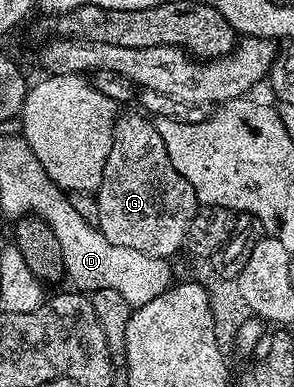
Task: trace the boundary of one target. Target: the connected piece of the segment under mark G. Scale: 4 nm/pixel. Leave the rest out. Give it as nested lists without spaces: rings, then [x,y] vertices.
[[[137,113],[118,116],[113,123],[111,151],[95,186],[95,224],[105,238],[115,243],[115,247],[131,247],[131,251],[143,251],[143,255],[169,259],[176,249],[184,246],[187,227],[197,214],[199,202],[191,183],[187,183],[187,179],[175,171],[167,155],[167,147],[163,147],[163,139],[159,139],[156,124],[148,116]]]

